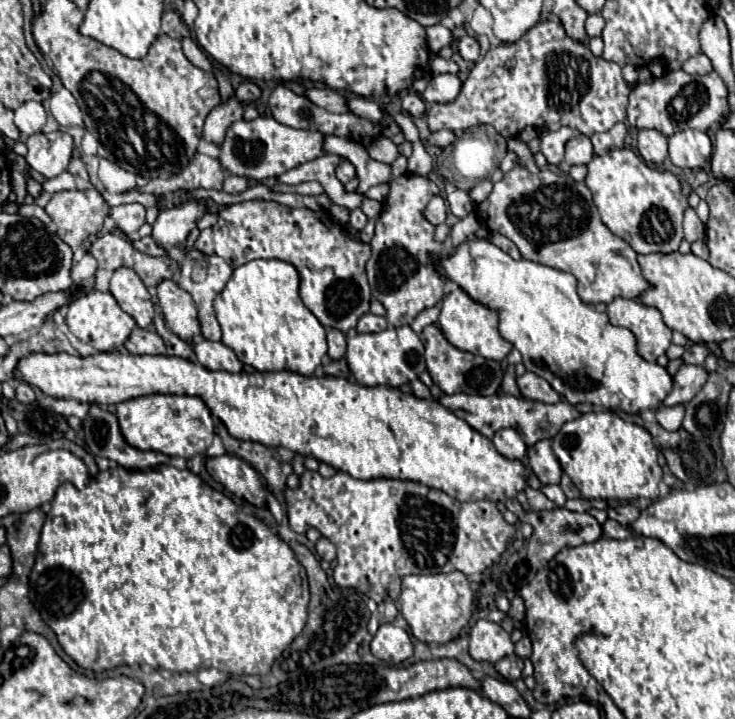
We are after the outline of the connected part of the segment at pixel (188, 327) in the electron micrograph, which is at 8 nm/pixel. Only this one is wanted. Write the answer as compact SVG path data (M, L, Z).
M169 279L157 285L157 297L163 309L167 327L181 339L191 341L191 337L199 333L201 327L197 321L197 307L193 299L189 297L189 293Z

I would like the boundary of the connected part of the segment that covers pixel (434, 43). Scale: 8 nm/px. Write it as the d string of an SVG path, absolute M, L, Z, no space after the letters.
M433 25L433 27L427 27L427 41L429 41L429 49L431 49L433 53L439 53L441 47L453 45L455 37L453 37L453 33L451 33L447 27L443 27L443 25Z

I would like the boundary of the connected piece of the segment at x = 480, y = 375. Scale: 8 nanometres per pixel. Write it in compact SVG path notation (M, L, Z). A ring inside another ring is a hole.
M433 323L421 331L421 341L425 345L425 363L427 371L433 379L433 383L447 395L453 393L467 393L467 395L493 395L499 391L501 381L503 381L503 367L497 361L461 351L453 347L445 335L441 333L439 325Z

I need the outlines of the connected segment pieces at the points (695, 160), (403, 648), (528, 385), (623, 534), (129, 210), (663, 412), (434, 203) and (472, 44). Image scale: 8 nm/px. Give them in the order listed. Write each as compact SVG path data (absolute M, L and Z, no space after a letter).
M685 129L669 137L669 157L673 165L685 169L701 169L711 161L711 139L703 131Z
M383 623L371 641L371 653L389 665L399 665L413 655L409 633L393 623Z
M527 371L521 377L517 377L517 385L519 385L521 395L525 399L545 401L545 403L557 403L557 401L561 401L561 395L543 377L537 377L531 371Z
M612 519L602 524L604 536L612 539L625 539L634 532L629 527L624 527Z
M129 203L129 205L119 205L111 209L111 217L115 219L117 227L125 235L133 235L139 231L139 227L145 223L145 207L141 203Z
M683 405L659 407L655 415L657 415L657 421L661 423L663 429L677 431L677 429L681 429L681 421L683 421L683 415L685 415L685 407Z
M437 195L431 199L431 203L427 205L427 211L425 211L425 217L433 223L433 225L439 225L439 223L445 223L445 217L447 217L447 207L445 207L445 201Z
M469 35L457 39L457 51L465 61L477 61L479 59L479 43L477 43L477 39L473 39Z

